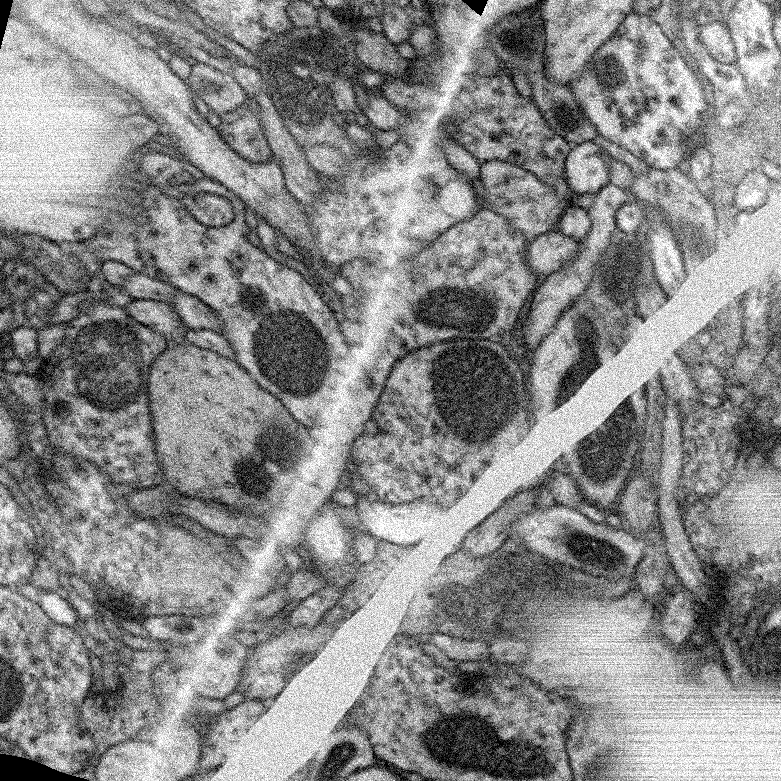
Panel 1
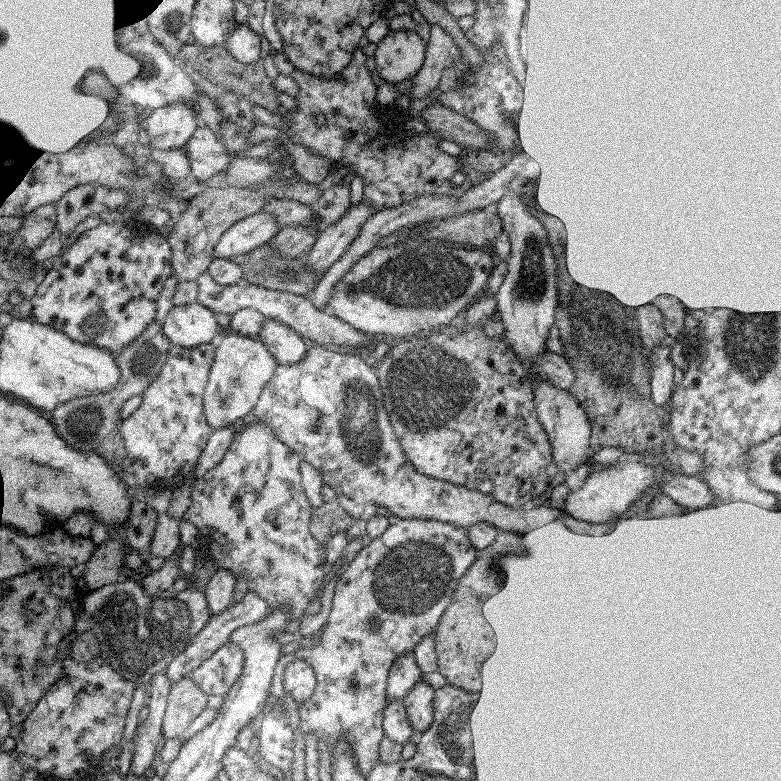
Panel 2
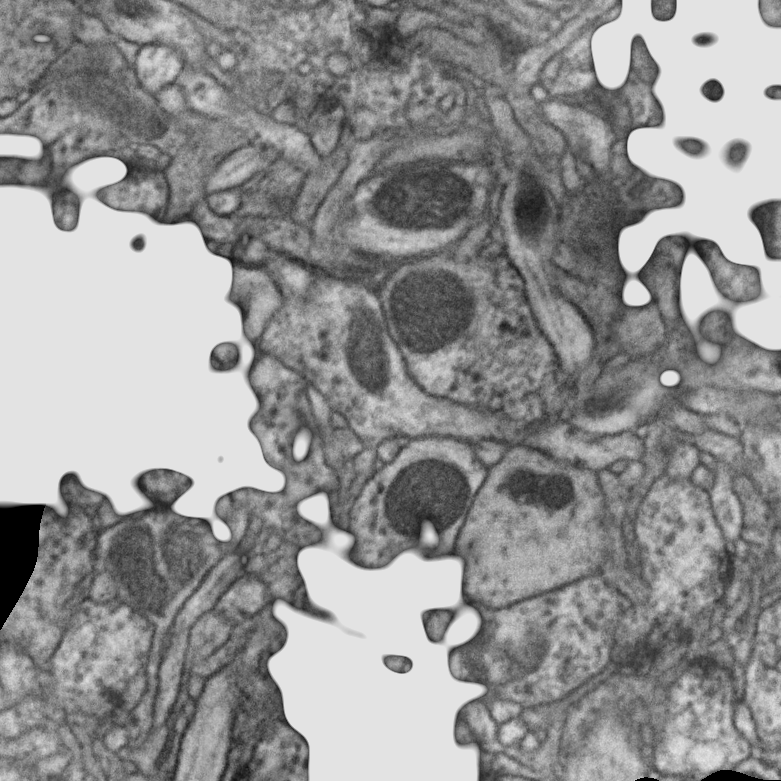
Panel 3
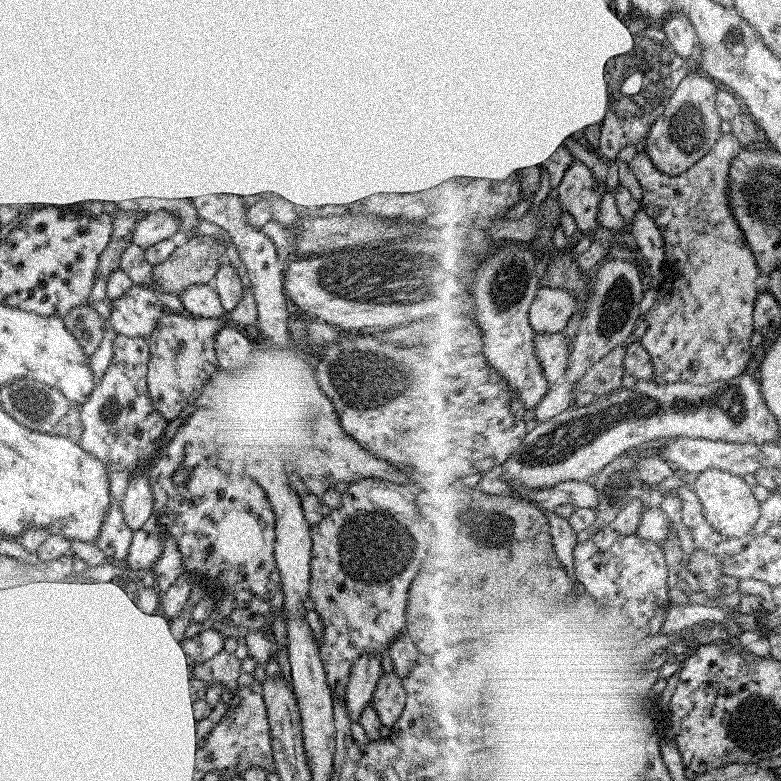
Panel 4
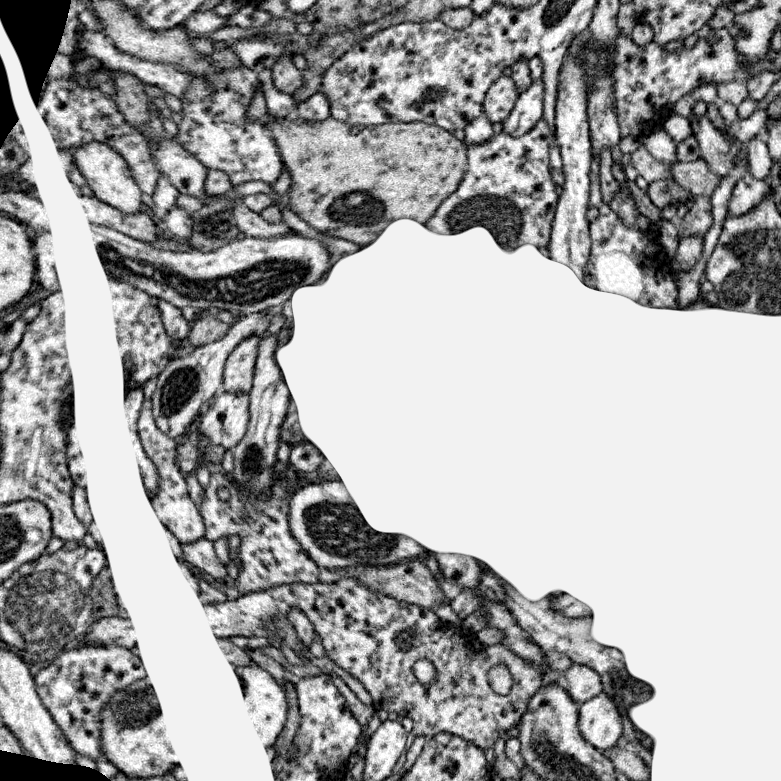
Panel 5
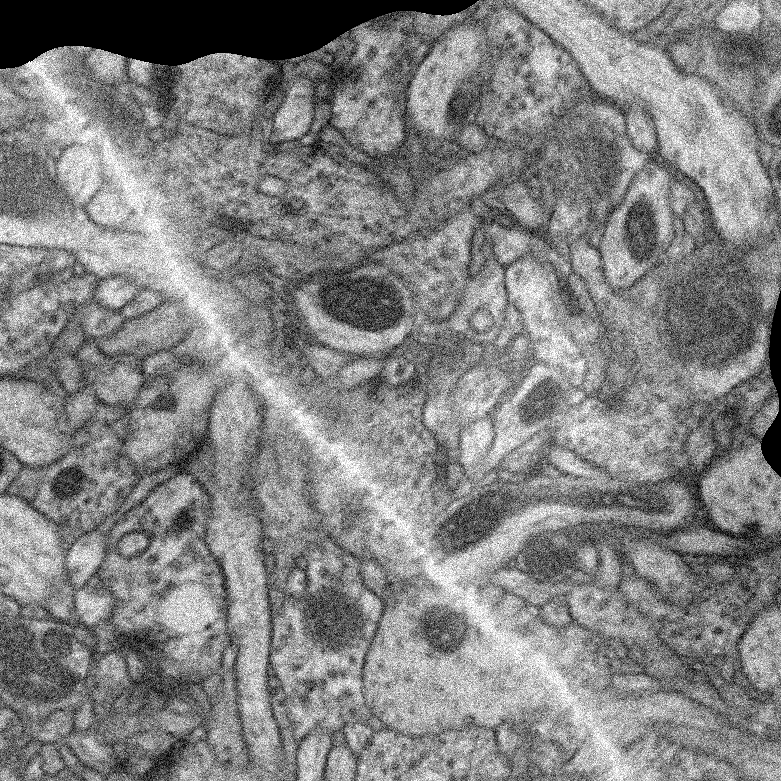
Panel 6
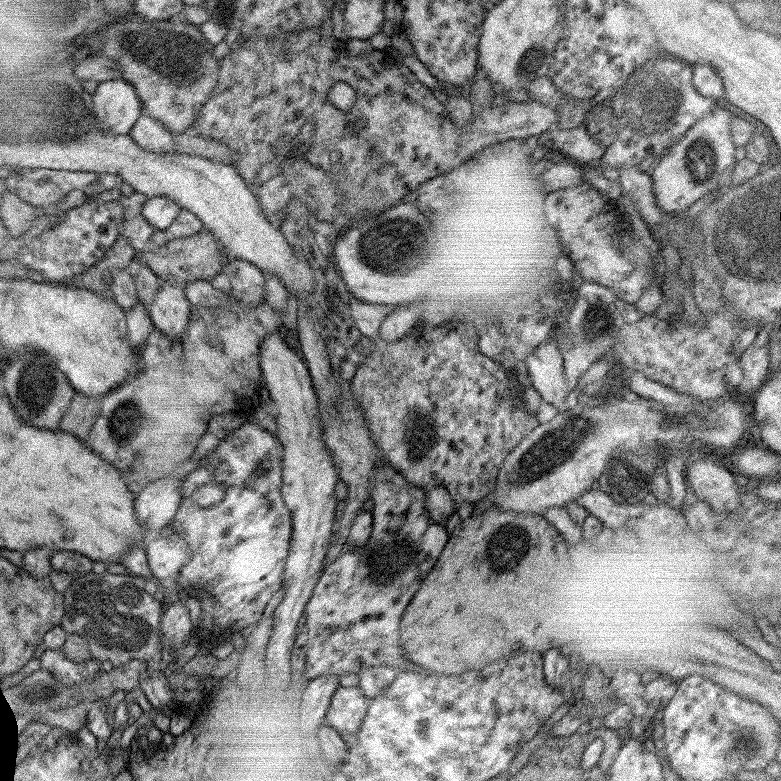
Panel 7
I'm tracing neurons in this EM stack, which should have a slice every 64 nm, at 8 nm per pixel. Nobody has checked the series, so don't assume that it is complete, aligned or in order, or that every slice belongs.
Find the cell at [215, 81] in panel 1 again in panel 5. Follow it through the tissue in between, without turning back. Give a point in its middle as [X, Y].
[696, 178]

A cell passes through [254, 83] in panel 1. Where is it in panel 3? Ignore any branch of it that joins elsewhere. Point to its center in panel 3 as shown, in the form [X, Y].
[171, 676]

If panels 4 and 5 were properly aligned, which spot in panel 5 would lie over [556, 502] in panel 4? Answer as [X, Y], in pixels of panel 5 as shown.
[279, 223]

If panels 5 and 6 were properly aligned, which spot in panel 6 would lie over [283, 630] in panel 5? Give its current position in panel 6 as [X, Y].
[424, 186]

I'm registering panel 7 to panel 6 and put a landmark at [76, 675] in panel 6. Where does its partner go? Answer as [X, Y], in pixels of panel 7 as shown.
[149, 625]

